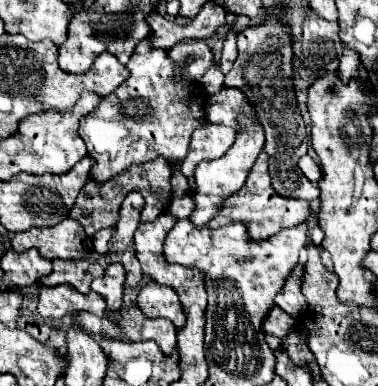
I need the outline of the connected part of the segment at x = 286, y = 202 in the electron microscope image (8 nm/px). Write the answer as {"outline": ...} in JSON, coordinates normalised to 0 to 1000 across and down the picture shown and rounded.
{"outline":[[[698,391],[683,402],[672,433],[661,438],[661,453],[656,453],[646,484],[635,495],[624,495],[619,505],[608,505],[603,526],[593,526],[593,547],[582,547],[582,557],[571,557],[561,567],[561,578],[556,578],[561,593],[577,593],[577,588],[593,588],[608,578],[646,578],[661,619],[698,624],[698,619],[714,619],[720,609],[730,609],[735,598],[783,588],[788,578],[799,578],[815,562],[815,552],[820,552],[815,526],[804,526],[794,516],[751,516],[720,495],[709,433],[688,427],[688,417],[709,417],[709,402]]]}

